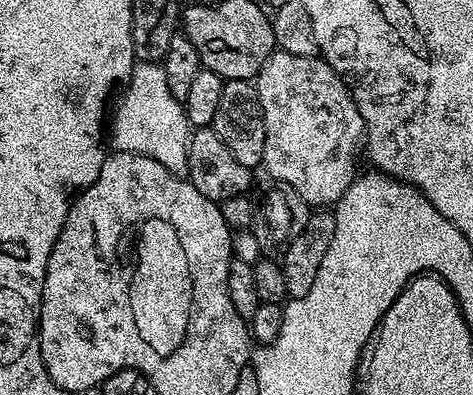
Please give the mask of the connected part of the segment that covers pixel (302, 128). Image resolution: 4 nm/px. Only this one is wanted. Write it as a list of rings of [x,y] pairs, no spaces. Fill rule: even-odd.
[[[275,49],[268,57],[268,61],[264,61],[264,65],[258,70],[256,86],[260,97],[260,109],[264,109],[264,133],[266,134],[264,137],[264,157],[262,158],[264,171],[267,171],[275,179],[275,184],[296,192],[311,208],[322,209],[327,205],[337,203],[348,189],[350,182],[356,178],[354,166],[358,163],[358,155],[360,159],[360,152],[363,150],[366,137],[366,122],[364,117],[360,117],[360,109],[350,95],[350,90],[346,87],[342,76],[333,71],[326,60],[321,57],[296,57],[296,53],[284,53]]]

